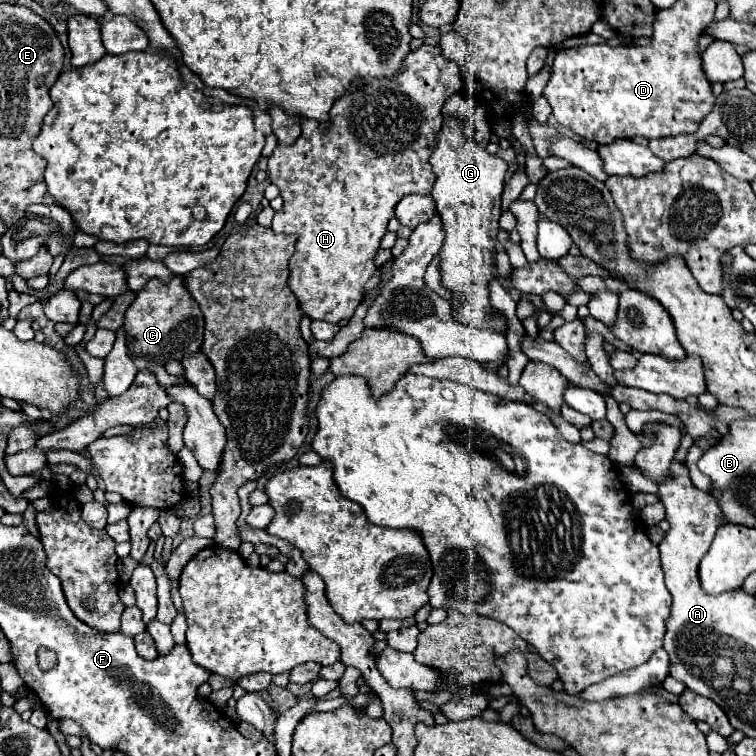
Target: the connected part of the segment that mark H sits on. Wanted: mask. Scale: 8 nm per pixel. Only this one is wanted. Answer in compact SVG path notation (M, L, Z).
M422 45L418 51L410 51L406 61L404 61L404 69L392 79L374 79L370 83L366 83L364 87L360 87L358 91L354 93L346 93L340 97L340 101L334 103L332 111L330 111L330 127L328 131L322 131L320 129L320 123L314 121L314 119L302 119L302 135L296 139L294 145L278 145L272 153L272 157L268 159L268 177L270 181L280 189L280 195L284 199L284 205L280 211L276 211L274 219L272 219L272 229L276 233L294 233L298 237L296 241L296 253L292 255L290 259L290 287L294 291L294 295L298 297L300 301L300 307L304 311L306 317L310 317L312 321L328 321L328 323L340 323L342 319L350 319L356 311L356 307L360 305L360 301L364 299L362 291L364 291L364 283L370 279L370 275L376 271L376 265L374 265L374 255L380 247L380 239L384 237L386 233L386 225L390 221L390 217L394 217L394 207L396 203L408 195L408 193L418 193L418 195L430 195L432 193L432 187L434 187L434 181L436 181L436 175L428 163L432 151L434 151L434 145L436 145L436 137L438 137L438 131L442 127L442 105L446 99L450 99L454 93L462 91L462 77L460 77L460 69L454 61L446 59L440 51L440 47L432 47L432 45Z

